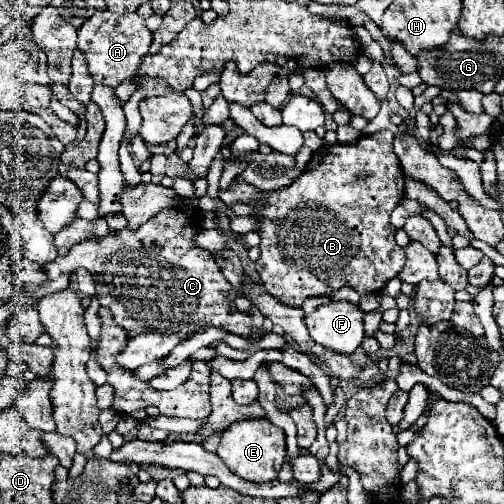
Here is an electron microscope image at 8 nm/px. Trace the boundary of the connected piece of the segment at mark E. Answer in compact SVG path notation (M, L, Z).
M268 419L236 421L222 431L216 455L238 477L254 483L268 483L278 477L278 471L286 461L286 437L284 437L284 431L272 425Z

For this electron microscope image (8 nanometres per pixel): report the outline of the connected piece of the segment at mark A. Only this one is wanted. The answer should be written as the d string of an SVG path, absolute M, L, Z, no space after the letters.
M98 11L78 29L78 49L84 51L88 73L96 85L116 87L124 79L132 79L142 57L148 55L148 47L152 43L152 33L144 25L144 19L138 13L118 15L112 11Z

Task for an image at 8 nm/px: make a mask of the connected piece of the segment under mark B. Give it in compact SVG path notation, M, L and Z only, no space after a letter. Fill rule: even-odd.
M378 131L350 145L324 145L312 155L298 181L250 203L252 207L262 207L254 211L260 217L260 259L256 261L256 271L270 295L290 307L300 307L308 297L332 295L340 287L352 287L360 295L380 291L402 271L406 253L394 241L396 229L390 225L390 213L404 199L404 175L394 155L392 139L392 131ZM358 173L366 173L368 177L358 179Z

